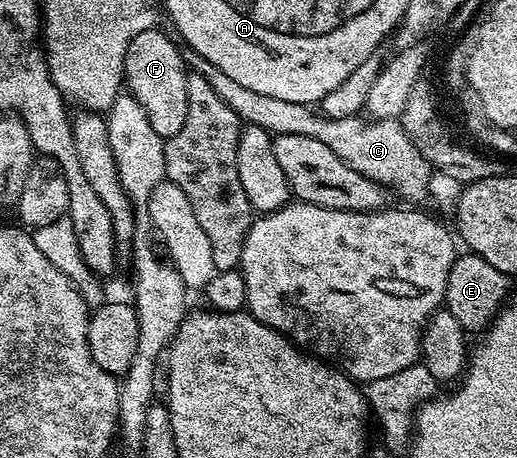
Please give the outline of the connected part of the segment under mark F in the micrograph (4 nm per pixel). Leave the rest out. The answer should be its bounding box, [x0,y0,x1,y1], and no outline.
[124,27,189,140]

